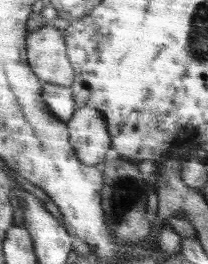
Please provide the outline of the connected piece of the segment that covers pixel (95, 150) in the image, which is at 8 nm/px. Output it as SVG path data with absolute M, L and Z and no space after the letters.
M75 104L73 116L66 124L69 143L77 159L85 165L100 167L105 155L111 152L111 135L101 110L87 104Z

